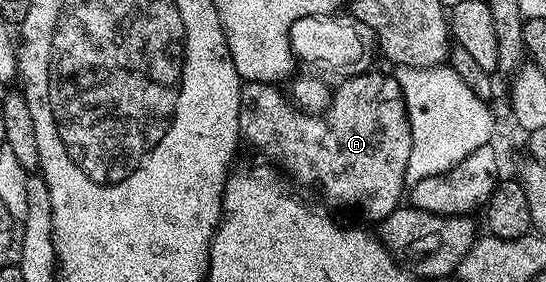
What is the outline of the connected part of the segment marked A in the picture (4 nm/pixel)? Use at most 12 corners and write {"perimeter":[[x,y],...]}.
{"perimeter":[[358,71],[321,113],[245,82],[241,140],[380,223],[412,131],[395,76]]}

